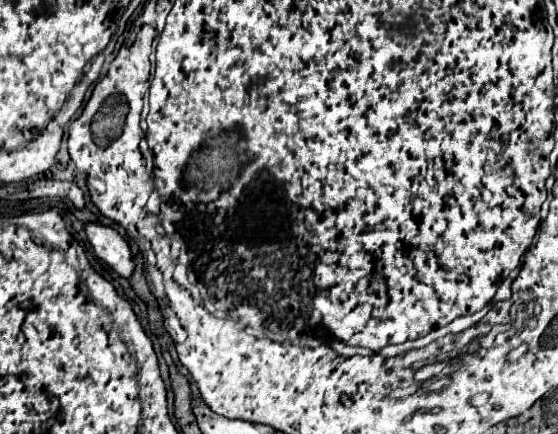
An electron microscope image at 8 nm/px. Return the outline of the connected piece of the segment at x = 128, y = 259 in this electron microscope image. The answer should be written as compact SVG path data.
M88 223L86 225L86 235L96 251L96 255L106 261L120 277L130 279L134 273L134 261L132 261L132 251L130 245L124 241L124 237L104 225L98 223Z

